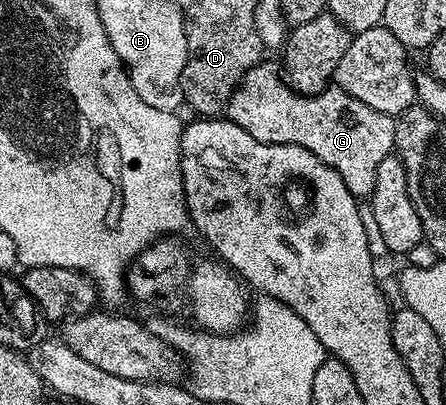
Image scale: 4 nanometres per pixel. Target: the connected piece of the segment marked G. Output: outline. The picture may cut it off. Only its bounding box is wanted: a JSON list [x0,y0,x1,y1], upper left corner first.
[225,65,395,199]

